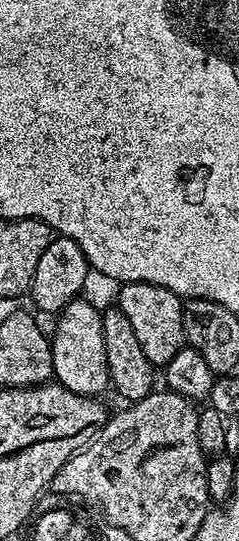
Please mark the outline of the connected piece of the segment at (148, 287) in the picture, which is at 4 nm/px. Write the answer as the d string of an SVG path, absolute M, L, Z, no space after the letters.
M129 281L121 284L120 301L118 307L126 319L130 319L130 328L134 330L134 336L138 344L142 346L142 352L146 359L150 359L153 367L163 367L178 355L178 351L185 348L184 339L184 301L174 291L170 291L161 285L154 283L142 283L141 281Z

